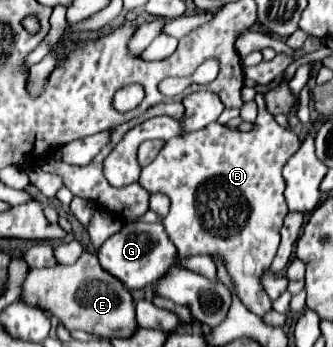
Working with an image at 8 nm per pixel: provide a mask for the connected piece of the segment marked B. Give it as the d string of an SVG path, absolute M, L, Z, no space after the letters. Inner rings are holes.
M257 93L255 101L259 105L255 129L243 133L221 123L211 123L197 133L173 137L167 141L165 149L161 149L157 159L147 167L143 167L139 185L147 193L163 193L171 199L171 211L165 217L163 225L165 231L169 233L169 239L177 247L179 255L181 257L211 255L211 253L221 255L225 259L227 271L235 281L237 295L243 301L243 305L255 315L263 317L265 313L271 311L271 299L261 289L261 285L257 285L257 273L269 269L277 253L279 231L285 215L289 213L283 197L285 179L281 175L281 169L291 159L291 155L299 149L301 141L293 131L287 131L277 125L273 115L265 109L263 93Z

